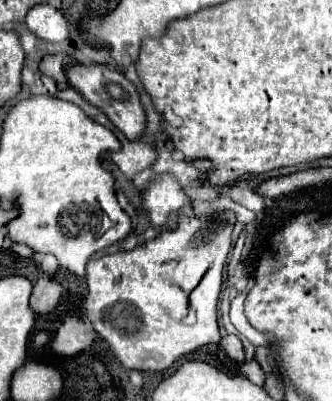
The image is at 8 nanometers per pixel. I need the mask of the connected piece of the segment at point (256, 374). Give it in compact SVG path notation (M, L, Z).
M255 359L249 361L249 363L243 363L243 365L241 365L241 373L243 373L245 377L249 377L255 385L263 385L265 379L267 379L263 367L261 367L259 361L255 361Z

